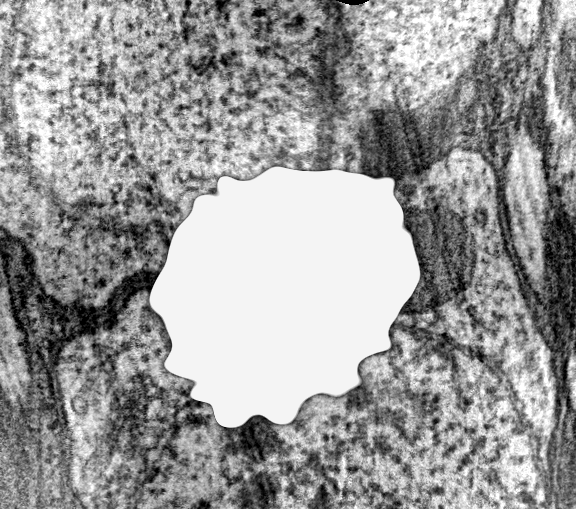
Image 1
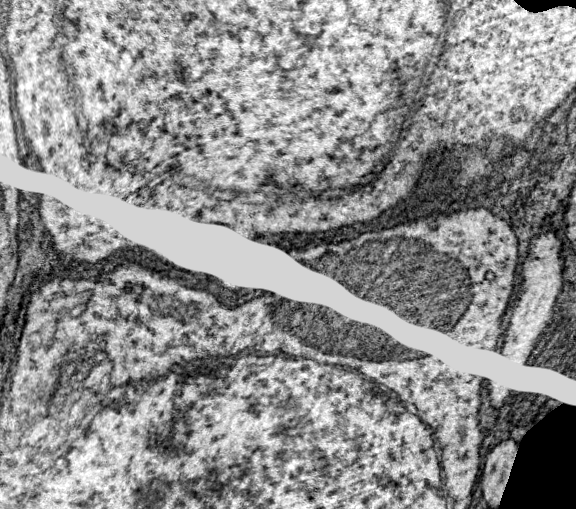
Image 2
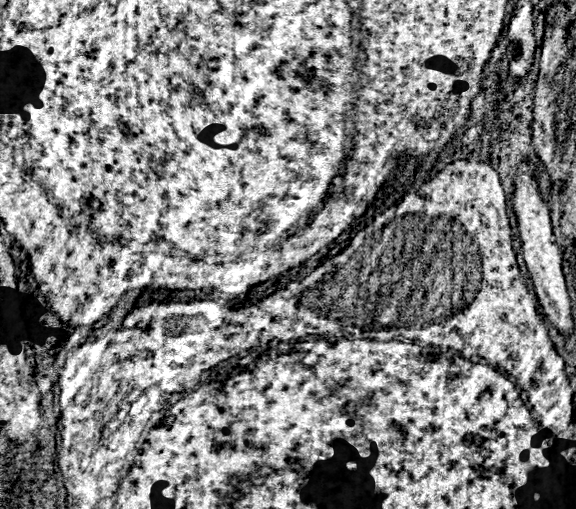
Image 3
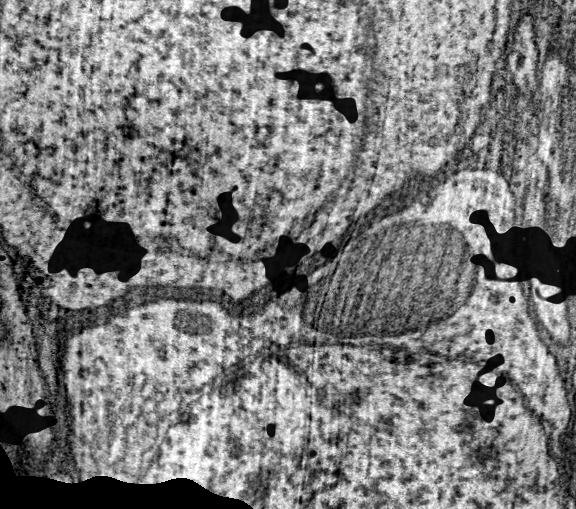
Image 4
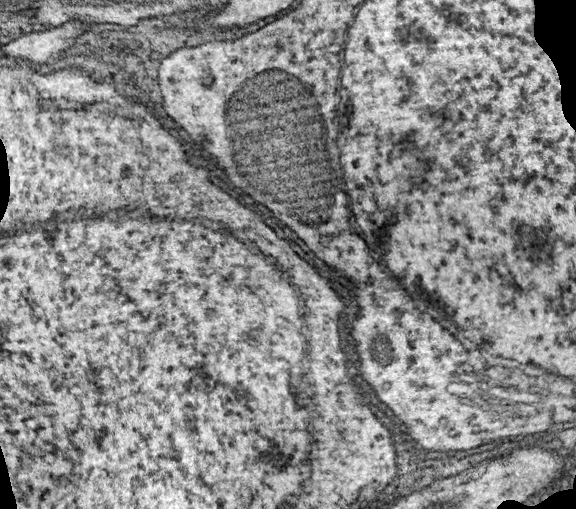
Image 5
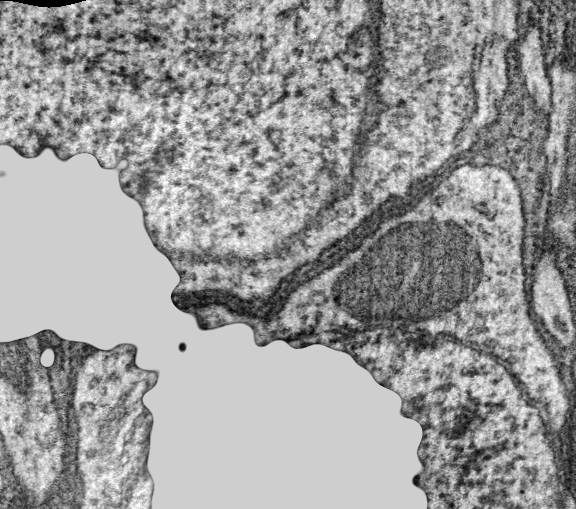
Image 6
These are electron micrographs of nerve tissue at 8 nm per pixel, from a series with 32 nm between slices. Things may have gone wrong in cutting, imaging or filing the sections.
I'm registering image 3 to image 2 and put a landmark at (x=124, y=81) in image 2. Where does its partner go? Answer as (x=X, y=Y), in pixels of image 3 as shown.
(x=86, y=160)

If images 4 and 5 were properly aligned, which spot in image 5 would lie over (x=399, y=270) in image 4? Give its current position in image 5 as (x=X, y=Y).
(x=264, y=144)

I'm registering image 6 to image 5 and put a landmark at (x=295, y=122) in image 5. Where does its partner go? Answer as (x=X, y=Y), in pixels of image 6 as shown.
(x=429, y=289)

